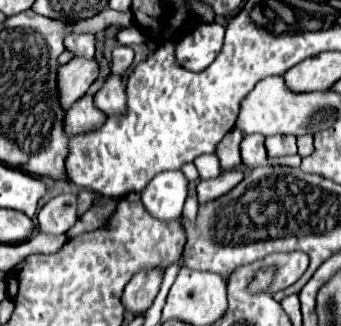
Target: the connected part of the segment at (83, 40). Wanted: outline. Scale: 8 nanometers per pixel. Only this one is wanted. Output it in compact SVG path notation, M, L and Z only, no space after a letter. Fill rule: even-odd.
M71 32L65 36L65 48L75 52L75 56L93 58L95 54L95 36L91 32Z

